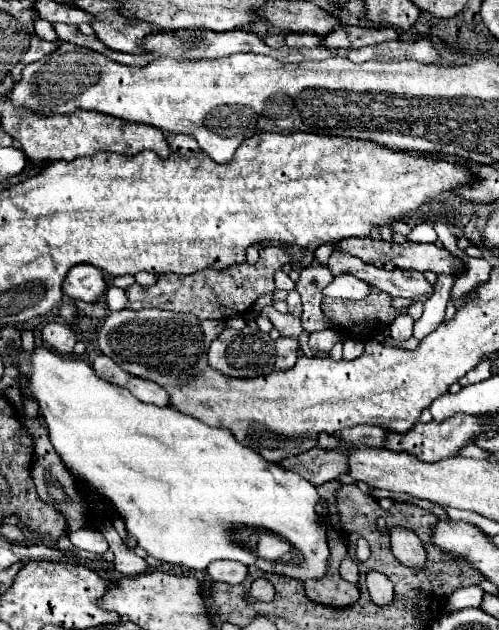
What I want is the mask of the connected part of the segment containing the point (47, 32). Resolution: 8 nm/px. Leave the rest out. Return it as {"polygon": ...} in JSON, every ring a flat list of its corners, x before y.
{"polygon":[[36,20,34,22,34,30,36,30,36,34,42,38,42,40,56,40,56,32,54,32,54,28,52,28,52,24,48,22,48,20]]}

